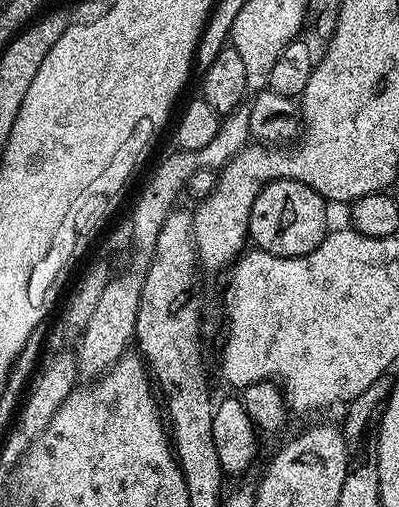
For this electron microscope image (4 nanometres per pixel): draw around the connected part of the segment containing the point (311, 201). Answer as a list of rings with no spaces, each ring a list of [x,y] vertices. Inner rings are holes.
[[[275,180],[274,182],[270,182],[261,190],[258,198],[254,198],[254,206],[250,210],[248,234],[251,243],[259,251],[269,252],[282,258],[294,258],[295,256],[310,254],[310,250],[317,248],[330,231],[327,207],[329,208],[329,205],[326,203],[324,197],[302,182],[298,182],[297,180]]]

